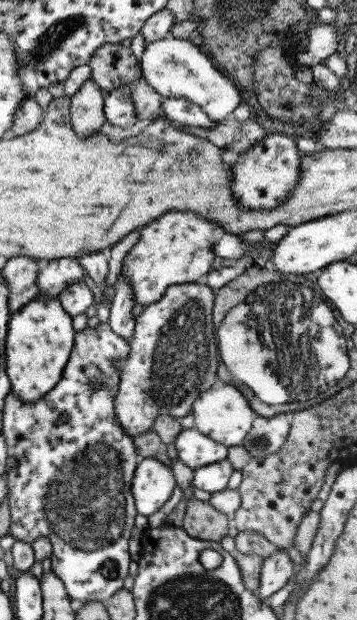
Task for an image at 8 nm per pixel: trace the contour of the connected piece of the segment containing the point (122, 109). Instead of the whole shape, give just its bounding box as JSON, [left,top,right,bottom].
[104,84,139,129]

